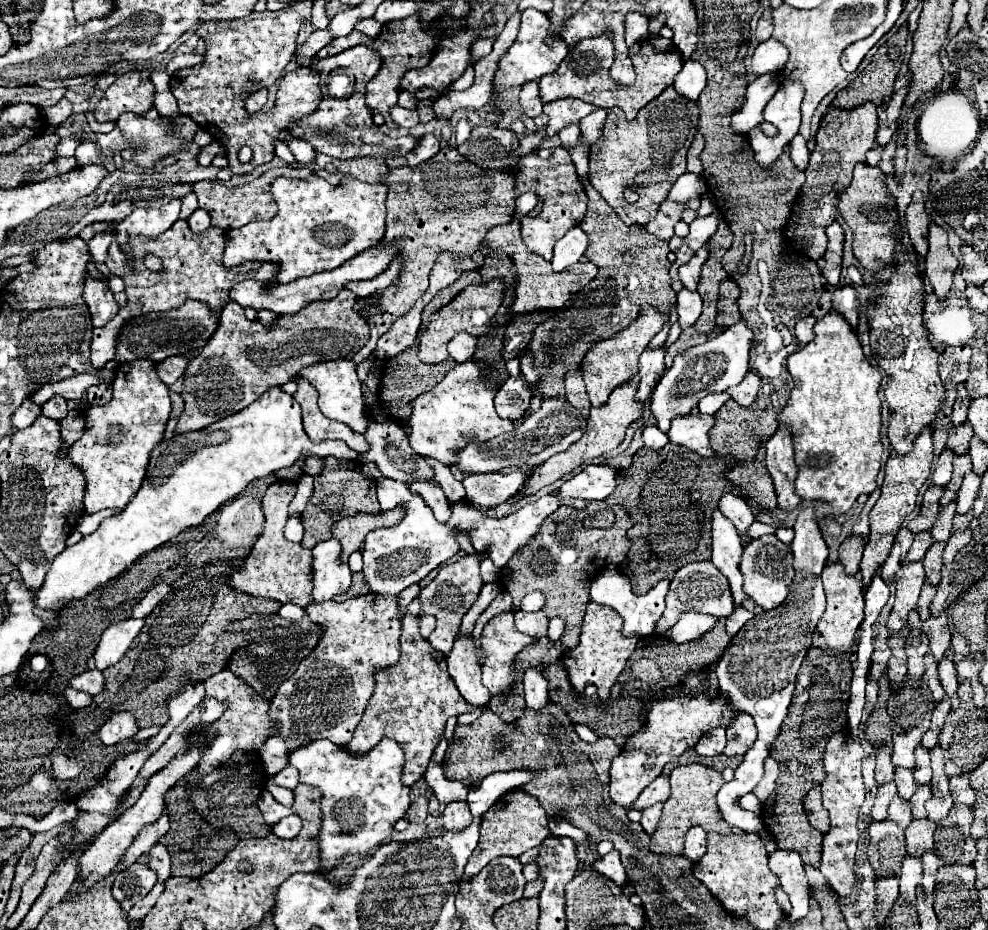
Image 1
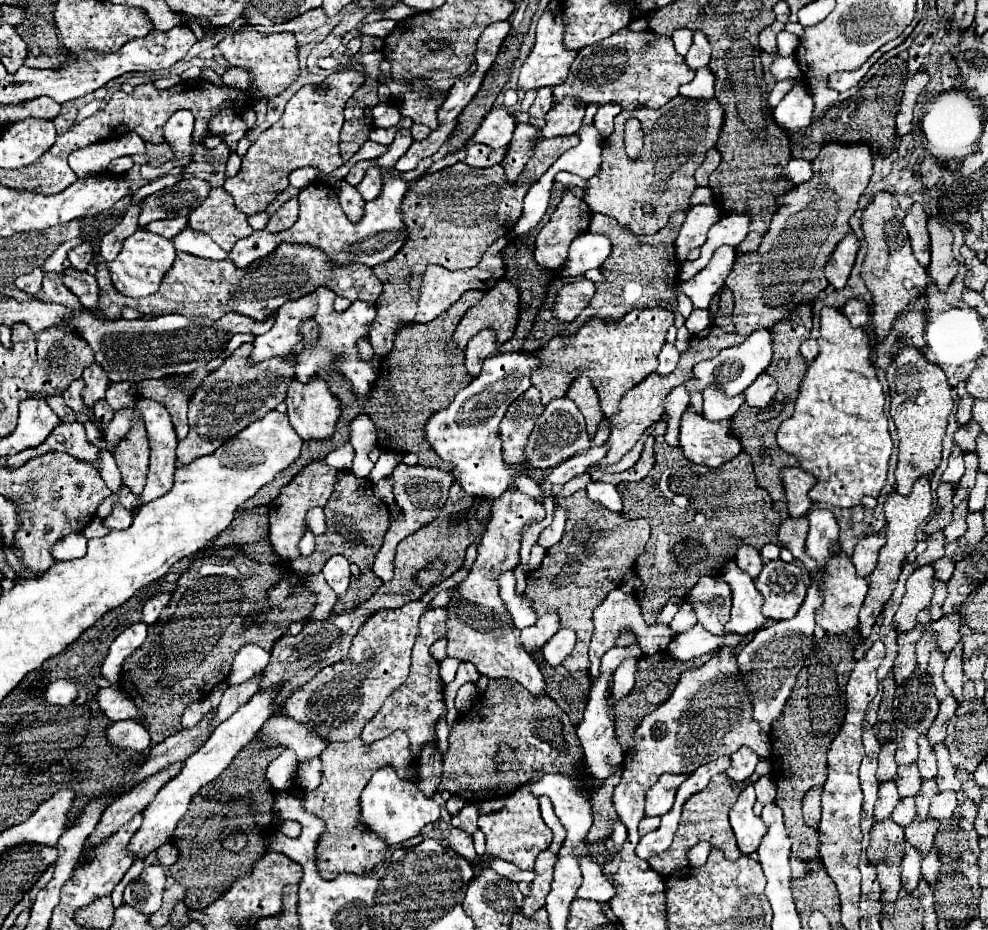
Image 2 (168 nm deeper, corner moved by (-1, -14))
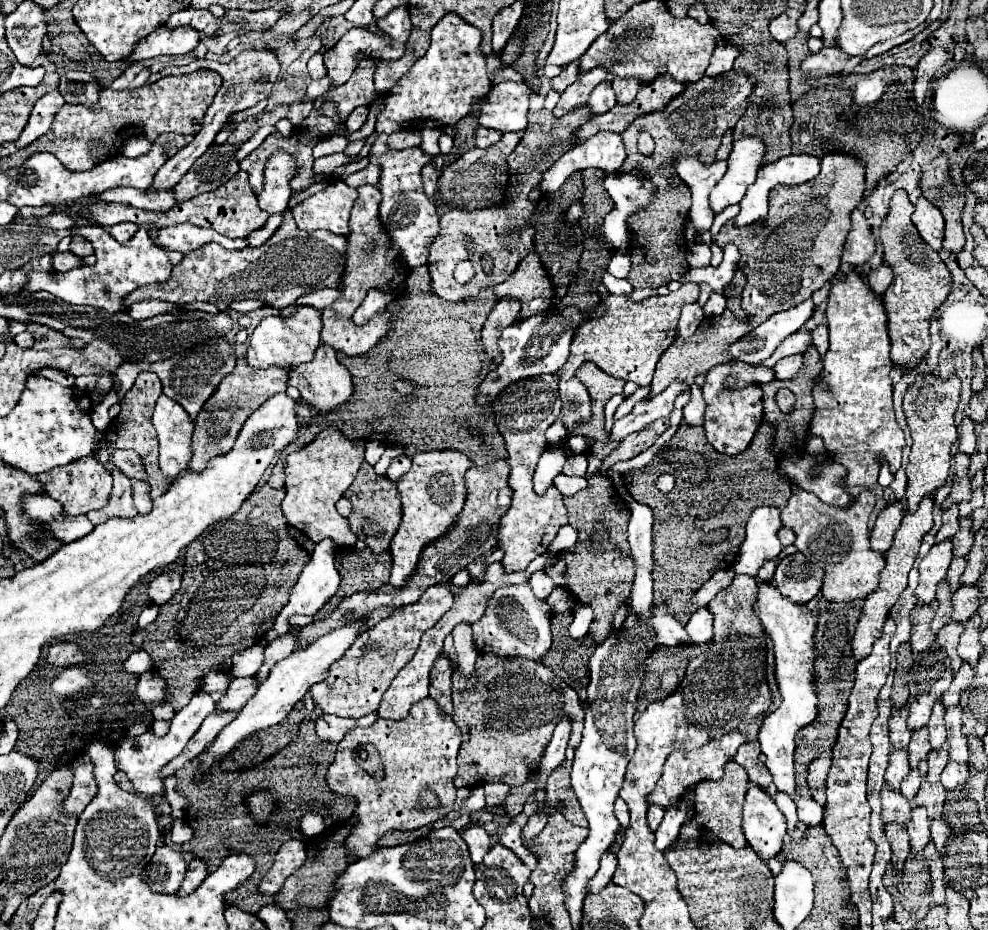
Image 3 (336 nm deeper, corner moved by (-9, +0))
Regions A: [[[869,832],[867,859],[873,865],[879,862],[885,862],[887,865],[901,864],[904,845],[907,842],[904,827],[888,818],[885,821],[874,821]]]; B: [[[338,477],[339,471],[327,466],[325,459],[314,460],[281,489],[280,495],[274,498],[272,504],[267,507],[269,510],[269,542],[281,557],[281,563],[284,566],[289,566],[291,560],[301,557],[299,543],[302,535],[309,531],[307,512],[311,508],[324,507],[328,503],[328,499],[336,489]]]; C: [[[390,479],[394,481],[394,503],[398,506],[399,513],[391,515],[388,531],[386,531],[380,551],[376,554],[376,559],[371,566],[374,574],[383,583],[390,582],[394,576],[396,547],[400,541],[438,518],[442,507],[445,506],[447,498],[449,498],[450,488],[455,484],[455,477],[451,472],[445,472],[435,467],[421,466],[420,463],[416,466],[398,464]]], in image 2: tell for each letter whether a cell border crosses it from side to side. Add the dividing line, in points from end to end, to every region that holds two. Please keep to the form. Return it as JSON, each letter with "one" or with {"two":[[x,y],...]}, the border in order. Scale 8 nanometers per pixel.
{"A":"one","B":"one","C":"one"}

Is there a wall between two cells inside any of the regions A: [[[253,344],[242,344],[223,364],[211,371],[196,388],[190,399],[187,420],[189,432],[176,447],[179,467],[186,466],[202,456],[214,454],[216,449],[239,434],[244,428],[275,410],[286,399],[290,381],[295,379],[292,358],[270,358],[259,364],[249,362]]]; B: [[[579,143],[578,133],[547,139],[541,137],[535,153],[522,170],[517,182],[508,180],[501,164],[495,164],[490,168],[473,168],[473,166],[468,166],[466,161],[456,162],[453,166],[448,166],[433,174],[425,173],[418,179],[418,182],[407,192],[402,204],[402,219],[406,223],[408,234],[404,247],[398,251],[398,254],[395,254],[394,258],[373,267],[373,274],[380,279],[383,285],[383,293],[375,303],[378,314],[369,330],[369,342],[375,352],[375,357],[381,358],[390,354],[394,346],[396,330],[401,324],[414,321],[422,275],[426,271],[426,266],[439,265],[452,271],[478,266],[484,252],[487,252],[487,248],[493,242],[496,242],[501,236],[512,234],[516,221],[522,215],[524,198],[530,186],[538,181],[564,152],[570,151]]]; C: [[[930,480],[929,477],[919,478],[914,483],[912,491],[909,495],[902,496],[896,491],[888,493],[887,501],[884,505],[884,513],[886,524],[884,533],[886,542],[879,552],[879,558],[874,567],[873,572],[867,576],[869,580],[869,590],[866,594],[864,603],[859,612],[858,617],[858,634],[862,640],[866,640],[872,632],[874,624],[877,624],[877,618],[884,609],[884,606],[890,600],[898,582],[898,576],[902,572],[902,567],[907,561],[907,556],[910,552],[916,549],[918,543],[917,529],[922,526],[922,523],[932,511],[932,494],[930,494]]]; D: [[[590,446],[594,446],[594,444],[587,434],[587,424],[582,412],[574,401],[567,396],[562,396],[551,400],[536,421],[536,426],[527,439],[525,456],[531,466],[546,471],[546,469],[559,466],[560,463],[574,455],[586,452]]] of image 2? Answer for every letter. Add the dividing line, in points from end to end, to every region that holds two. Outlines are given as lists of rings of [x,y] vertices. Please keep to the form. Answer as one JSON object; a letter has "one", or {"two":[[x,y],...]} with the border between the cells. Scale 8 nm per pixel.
{"A":"one","B":"one","C":"one","D":"one"}

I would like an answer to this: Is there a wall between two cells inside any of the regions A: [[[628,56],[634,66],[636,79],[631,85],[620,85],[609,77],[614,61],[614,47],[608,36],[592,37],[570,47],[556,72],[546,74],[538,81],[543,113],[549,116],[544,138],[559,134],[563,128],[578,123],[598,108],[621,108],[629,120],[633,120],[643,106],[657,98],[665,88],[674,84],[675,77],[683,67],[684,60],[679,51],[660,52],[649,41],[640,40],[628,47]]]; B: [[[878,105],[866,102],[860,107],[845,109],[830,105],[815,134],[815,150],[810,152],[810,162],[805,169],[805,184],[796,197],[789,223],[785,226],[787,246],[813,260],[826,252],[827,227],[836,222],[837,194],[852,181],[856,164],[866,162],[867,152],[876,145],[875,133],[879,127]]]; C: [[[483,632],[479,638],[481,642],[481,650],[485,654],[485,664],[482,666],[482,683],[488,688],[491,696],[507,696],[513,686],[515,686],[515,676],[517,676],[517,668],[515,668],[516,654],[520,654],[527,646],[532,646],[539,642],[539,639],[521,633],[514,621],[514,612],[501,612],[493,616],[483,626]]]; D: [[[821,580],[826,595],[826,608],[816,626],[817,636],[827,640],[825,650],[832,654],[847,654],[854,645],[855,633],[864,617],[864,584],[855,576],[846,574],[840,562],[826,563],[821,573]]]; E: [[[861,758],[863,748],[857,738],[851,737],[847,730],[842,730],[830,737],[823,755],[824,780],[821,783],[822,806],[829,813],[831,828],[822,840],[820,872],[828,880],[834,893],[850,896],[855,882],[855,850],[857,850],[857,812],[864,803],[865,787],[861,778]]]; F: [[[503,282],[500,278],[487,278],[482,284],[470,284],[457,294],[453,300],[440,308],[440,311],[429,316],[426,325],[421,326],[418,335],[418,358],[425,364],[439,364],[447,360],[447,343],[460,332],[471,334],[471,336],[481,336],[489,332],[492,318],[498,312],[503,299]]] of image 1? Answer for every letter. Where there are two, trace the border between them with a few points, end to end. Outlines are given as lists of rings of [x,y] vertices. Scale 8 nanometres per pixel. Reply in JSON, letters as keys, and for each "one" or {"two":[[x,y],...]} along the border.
{"A":{"two":[[543,104],[557,98],[576,97],[596,106]]},"B":"one","C":"one","D":"one","E":"one","F":"one"}

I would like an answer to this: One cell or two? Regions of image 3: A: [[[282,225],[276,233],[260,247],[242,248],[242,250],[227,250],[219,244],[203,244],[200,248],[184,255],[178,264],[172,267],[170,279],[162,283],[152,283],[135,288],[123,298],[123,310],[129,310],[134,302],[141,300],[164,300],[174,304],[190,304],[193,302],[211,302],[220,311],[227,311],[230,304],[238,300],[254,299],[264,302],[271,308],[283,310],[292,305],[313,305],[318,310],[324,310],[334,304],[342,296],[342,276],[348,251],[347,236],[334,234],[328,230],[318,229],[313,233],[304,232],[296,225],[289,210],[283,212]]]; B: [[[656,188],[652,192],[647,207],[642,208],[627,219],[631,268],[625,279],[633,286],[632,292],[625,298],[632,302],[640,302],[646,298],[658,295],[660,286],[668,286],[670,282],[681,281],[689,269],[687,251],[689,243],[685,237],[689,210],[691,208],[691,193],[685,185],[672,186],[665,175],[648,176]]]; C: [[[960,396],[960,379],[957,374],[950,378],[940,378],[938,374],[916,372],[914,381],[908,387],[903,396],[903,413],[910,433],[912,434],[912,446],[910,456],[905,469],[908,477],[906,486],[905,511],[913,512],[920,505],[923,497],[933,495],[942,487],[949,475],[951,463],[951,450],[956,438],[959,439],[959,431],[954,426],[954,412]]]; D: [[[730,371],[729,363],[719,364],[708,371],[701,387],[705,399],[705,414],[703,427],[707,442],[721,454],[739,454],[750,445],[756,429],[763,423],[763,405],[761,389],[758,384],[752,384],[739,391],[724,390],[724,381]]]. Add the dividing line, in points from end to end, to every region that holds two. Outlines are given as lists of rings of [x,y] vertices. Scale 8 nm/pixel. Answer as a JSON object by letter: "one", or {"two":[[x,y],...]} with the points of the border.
{"A":{"two":[[340,289],[337,287],[314,289],[302,295],[295,304]]},"B":"one","C":"one","D":"one"}

